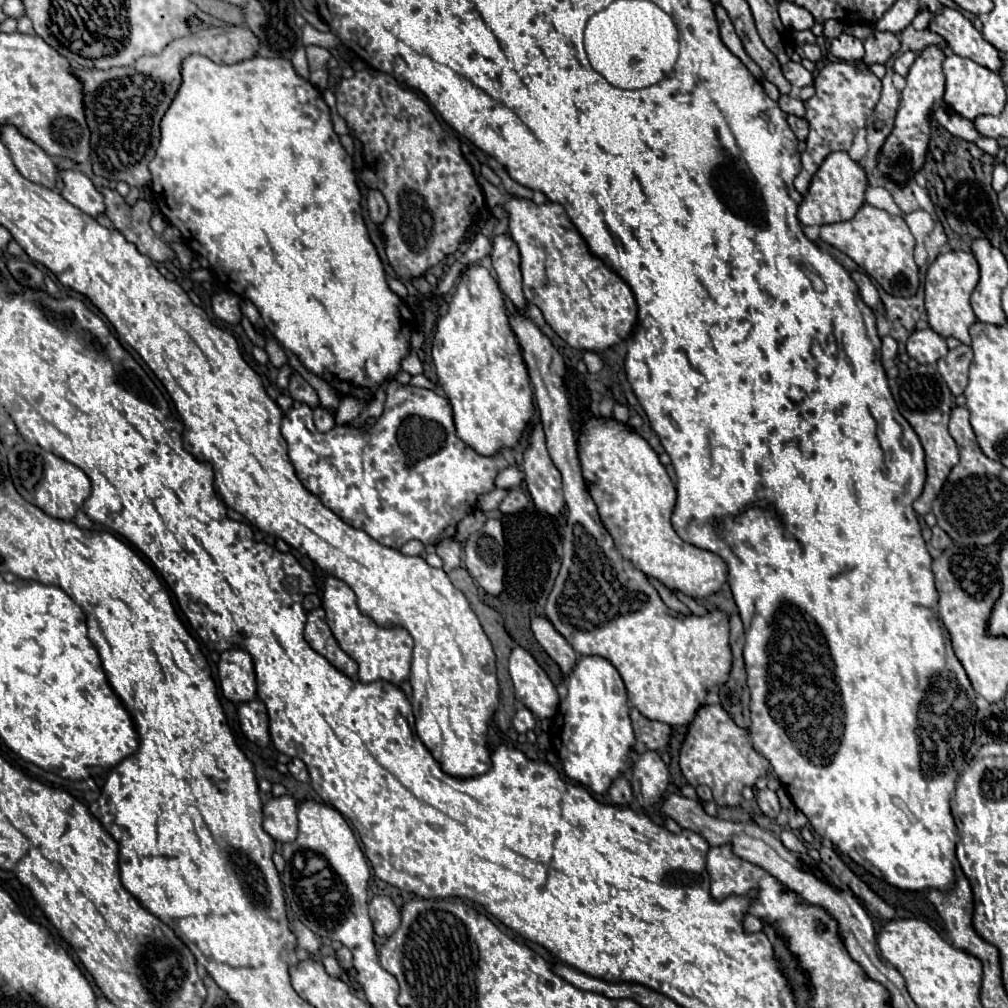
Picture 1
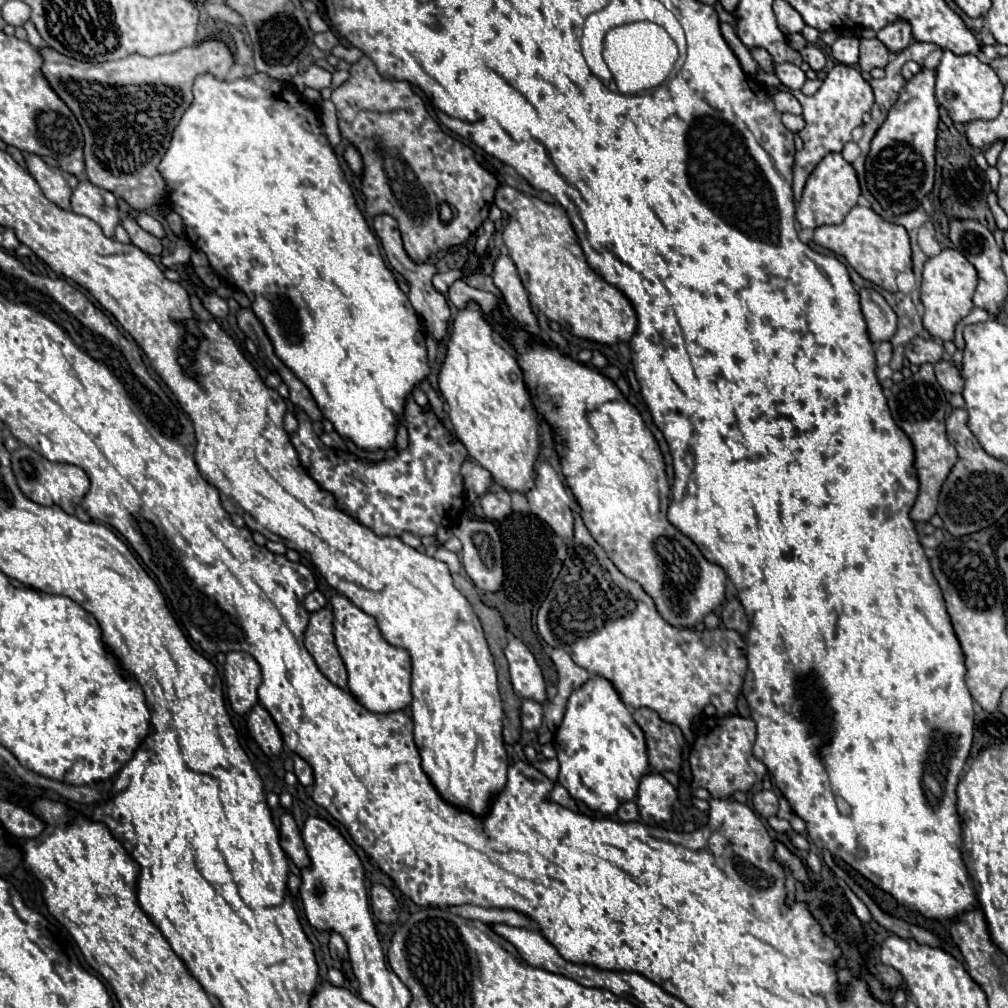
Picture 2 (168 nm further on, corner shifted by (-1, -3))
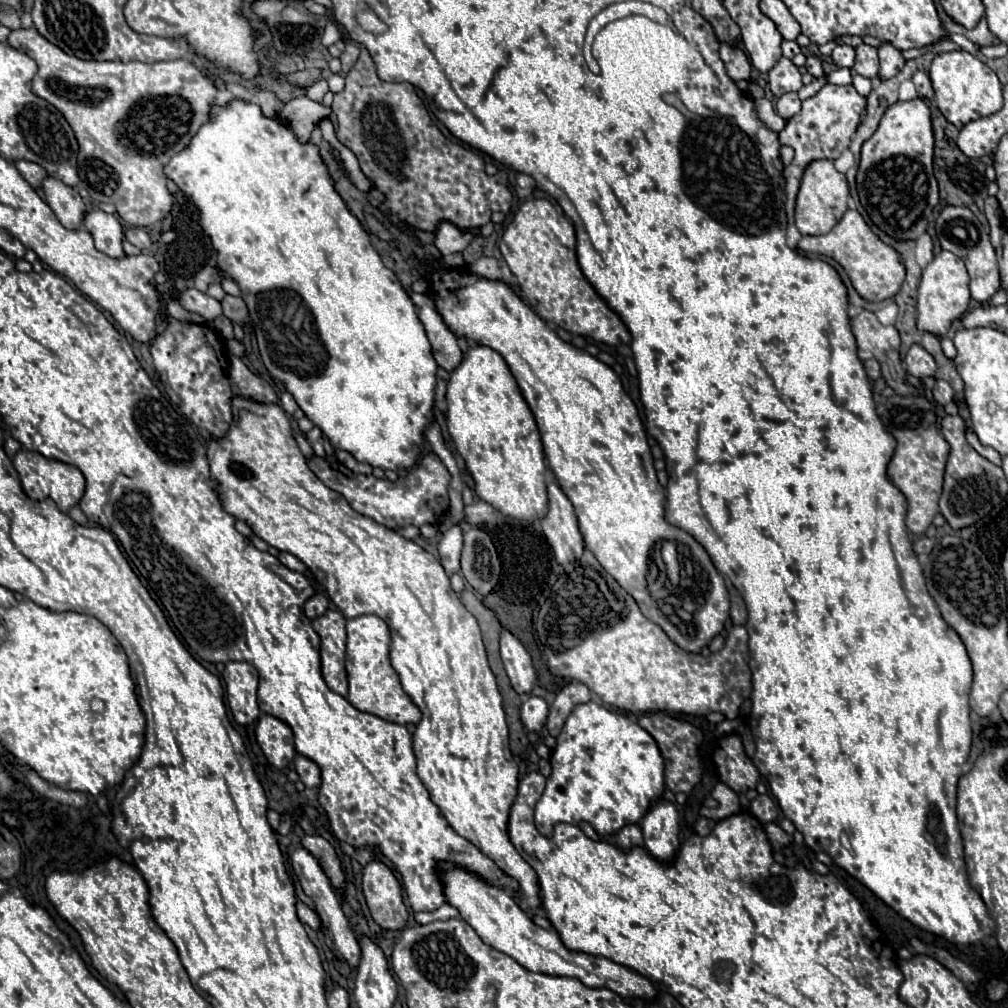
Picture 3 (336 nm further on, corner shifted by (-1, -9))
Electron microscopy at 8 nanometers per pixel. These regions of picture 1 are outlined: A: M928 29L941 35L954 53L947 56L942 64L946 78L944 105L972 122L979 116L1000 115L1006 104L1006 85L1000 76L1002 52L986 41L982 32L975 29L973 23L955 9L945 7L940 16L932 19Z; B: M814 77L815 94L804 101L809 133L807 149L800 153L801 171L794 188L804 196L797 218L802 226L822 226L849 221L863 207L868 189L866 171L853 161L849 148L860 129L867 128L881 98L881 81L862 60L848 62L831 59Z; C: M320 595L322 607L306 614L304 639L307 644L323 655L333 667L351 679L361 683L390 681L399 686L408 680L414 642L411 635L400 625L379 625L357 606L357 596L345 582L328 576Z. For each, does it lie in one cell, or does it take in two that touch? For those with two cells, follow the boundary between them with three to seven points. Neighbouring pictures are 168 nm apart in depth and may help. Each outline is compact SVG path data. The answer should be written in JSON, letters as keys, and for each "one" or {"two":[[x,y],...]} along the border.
{"A":{"two":[[953,54],[971,58],[982,66],[994,72],[999,72]]},"B":{"two":[[848,152],[844,150],[831,152],[822,161],[810,181],[806,196]]},"C":{"two":[[322,607],[326,625],[332,632],[336,642],[356,663],[357,678]]}}

